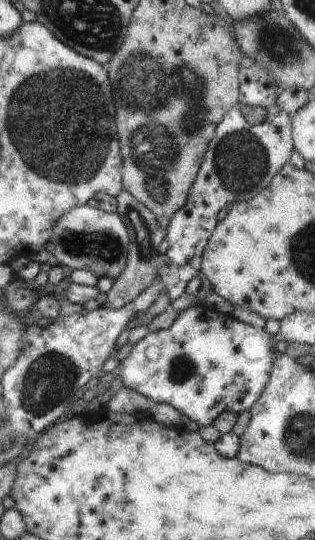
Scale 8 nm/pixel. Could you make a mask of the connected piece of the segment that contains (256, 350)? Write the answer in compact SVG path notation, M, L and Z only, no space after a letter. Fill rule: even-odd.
M202 302L182 312L166 330L147 333L133 347L130 355L119 363L122 385L147 396L153 403L169 403L179 413L197 421L200 426L211 425L223 411L240 414L249 411L259 399L274 366L275 342L265 328L245 324L233 315L218 312Z

